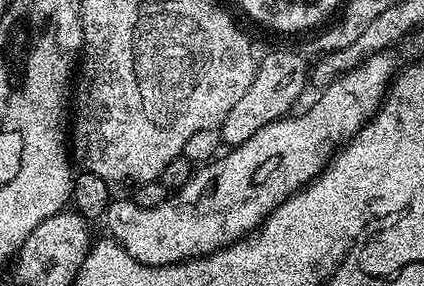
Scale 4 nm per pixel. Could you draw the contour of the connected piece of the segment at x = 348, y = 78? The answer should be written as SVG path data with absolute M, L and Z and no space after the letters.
M389 51L376 53L351 71L342 73L326 89L316 94L317 102L306 113L286 115L267 123L262 129L255 131L255 135L251 135L247 143L232 146L226 157L221 155L202 164L187 184L169 195L163 203L151 207L139 207L135 203L110 204L107 212L108 236L117 240L127 251L127 255L131 255L131 259L144 265L173 265L177 261L205 257L216 249L234 245L254 232L276 205L283 204L292 193L314 181L327 168L334 153L346 144L348 138L354 137L366 121L381 108L387 86L395 76L392 55Z

